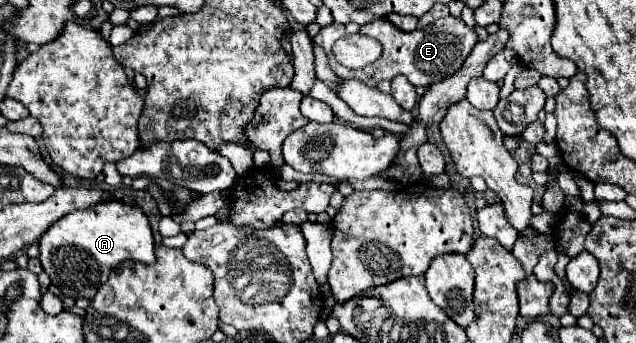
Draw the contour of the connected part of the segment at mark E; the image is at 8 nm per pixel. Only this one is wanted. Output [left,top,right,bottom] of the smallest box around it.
[313,16,477,88]

